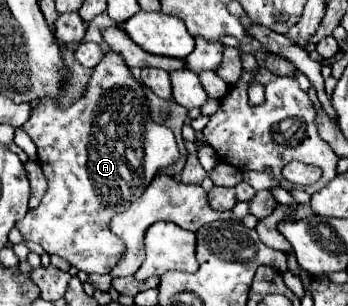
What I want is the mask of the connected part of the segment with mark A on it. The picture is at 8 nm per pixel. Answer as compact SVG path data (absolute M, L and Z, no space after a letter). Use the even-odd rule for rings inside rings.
M112 50L106 52L96 66L84 98L68 108L60 108L54 100L44 100L30 110L28 122L22 130L36 144L40 168L48 182L48 190L36 210L30 210L24 220L16 224L24 240L40 244L48 254L58 254L70 266L86 274L108 274L124 256L124 242L110 232L110 220L130 208L134 200L142 196L152 178L166 166L180 158L176 138L172 130L160 126L148 118L148 106L144 102L144 88L132 76L124 60Z

